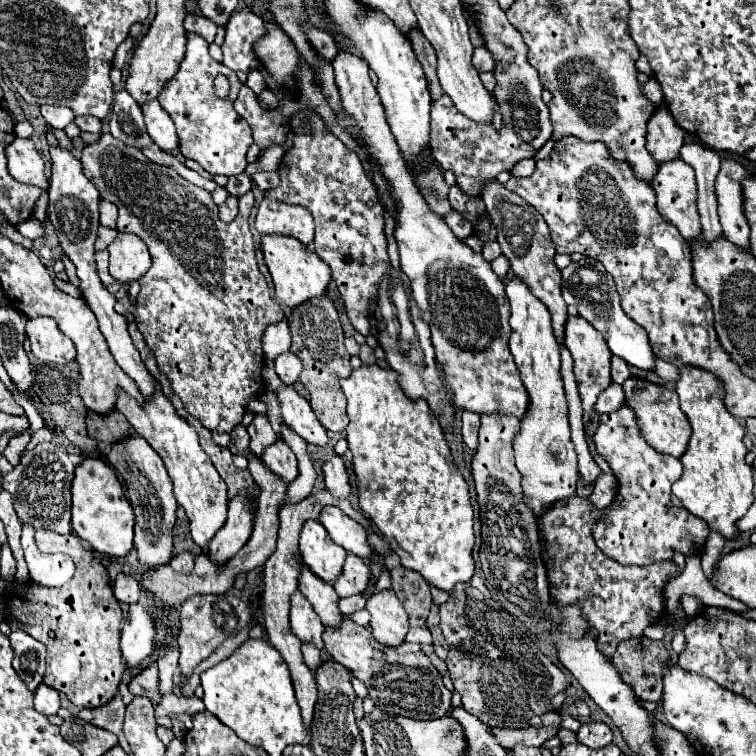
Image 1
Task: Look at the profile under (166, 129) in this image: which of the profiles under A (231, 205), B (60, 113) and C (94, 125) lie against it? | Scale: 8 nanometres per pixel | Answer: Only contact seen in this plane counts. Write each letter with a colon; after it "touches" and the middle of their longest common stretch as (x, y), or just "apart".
A: apart
B: apart
C: apart

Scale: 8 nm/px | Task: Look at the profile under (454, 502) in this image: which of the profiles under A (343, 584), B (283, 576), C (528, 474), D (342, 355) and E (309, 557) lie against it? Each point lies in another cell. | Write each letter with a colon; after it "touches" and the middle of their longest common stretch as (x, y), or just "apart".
A: apart
B: touches (375, 528)
C: apart
D: touches (346, 399)
E: apart

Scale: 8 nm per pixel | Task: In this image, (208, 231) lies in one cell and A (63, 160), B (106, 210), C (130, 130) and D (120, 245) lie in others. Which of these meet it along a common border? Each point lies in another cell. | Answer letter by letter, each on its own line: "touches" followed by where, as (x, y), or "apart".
A: touches (88, 178)
B: touches (115, 206)
C: touches (123, 141)
D: touches (147, 250)

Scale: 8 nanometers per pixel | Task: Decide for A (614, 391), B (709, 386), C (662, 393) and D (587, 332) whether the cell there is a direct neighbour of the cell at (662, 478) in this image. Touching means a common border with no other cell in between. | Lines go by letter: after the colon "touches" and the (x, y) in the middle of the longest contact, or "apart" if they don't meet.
A: touches (613, 411)
B: touches (697, 516)
C: touches (643, 435)
D: touches (597, 425)

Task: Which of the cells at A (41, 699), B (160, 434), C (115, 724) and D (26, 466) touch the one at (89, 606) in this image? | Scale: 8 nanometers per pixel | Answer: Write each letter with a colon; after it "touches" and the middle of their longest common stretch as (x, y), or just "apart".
A: touches (50, 686)
B: apart
C: touches (103, 703)
D: touches (53, 531)

